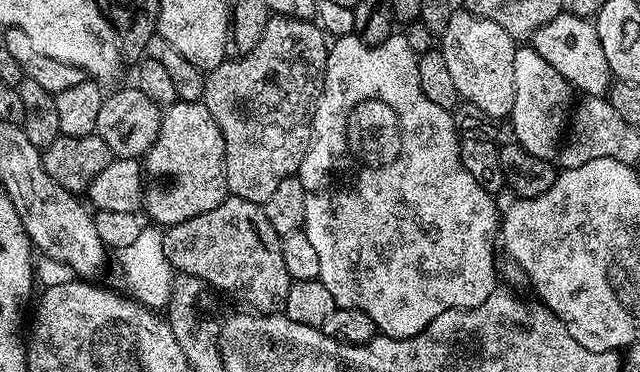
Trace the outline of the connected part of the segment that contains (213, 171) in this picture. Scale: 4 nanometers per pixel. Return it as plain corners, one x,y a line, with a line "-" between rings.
177,101
163,108
156,140
142,157
142,171
147,176
142,183
143,214
153,224
164,229
172,227
175,223
190,221
190,217
198,217
198,213
210,213
210,209
218,209
218,205
222,205
222,201
229,198
226,173
224,172
222,133
218,129
210,109
206,109
206,105
202,101
199,103

